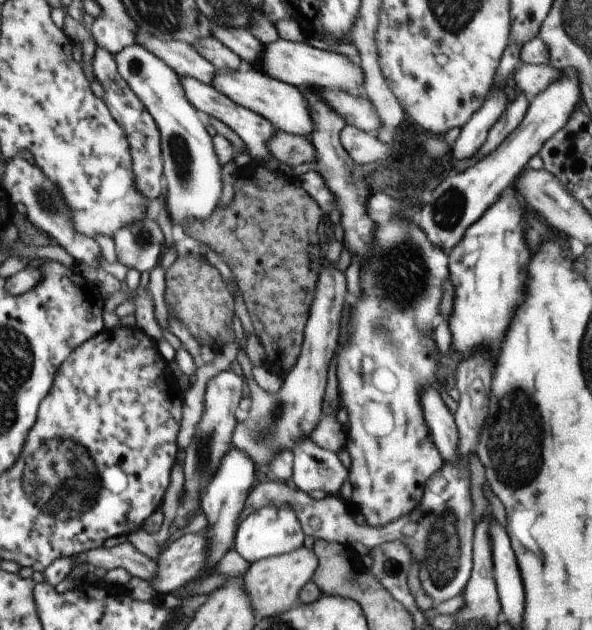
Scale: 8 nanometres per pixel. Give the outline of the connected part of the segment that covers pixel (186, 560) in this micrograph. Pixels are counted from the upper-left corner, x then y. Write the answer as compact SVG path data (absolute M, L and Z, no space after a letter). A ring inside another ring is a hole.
M203 531L185 533L161 553L157 559L156 577L149 580L159 597L197 579L207 562L207 544Z

